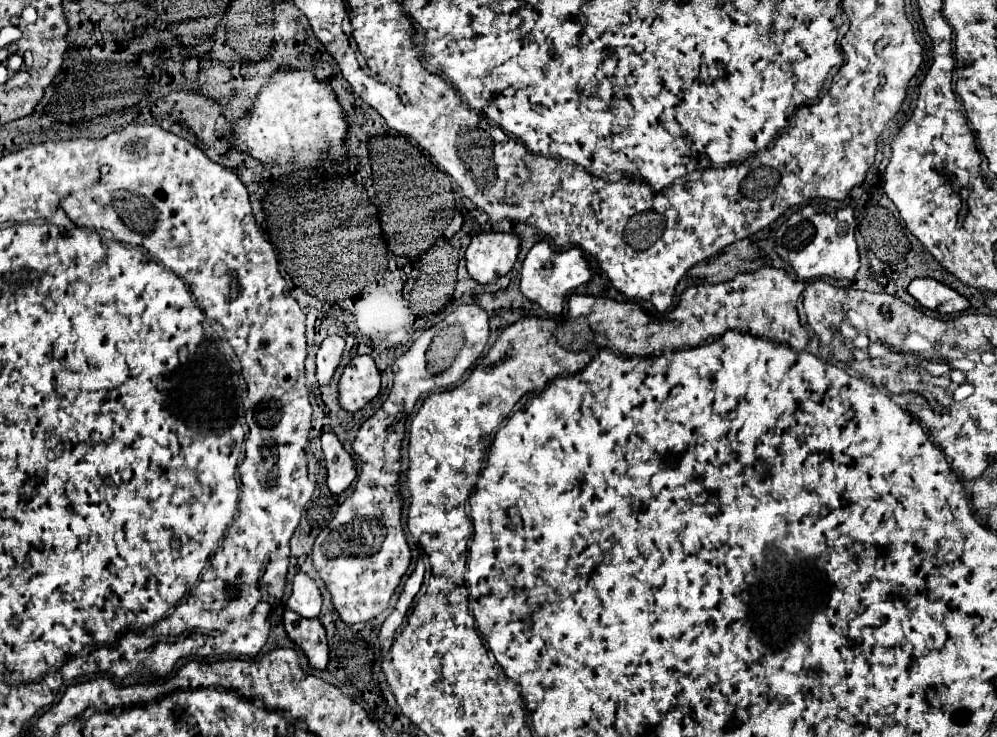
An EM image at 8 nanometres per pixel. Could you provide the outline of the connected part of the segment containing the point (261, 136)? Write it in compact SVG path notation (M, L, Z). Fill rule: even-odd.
M280 68L272 74L272 84L258 94L250 118L238 120L230 140L240 152L248 152L268 166L312 166L324 154L334 154L336 162L346 160L346 130L346 116L326 82L318 82L310 70Z

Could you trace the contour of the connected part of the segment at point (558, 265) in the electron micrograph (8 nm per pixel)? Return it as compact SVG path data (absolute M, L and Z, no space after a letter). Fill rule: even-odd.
M546 240L532 246L528 252L524 264L522 264L522 280L520 290L522 294L540 304L542 310L548 314L560 314L564 308L564 298L568 292L578 288L580 284L586 284L592 280L592 268L580 248L568 248L568 250L552 250Z

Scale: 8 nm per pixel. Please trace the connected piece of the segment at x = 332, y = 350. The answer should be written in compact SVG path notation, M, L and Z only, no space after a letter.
M328 336L322 342L322 346L318 348L318 352L316 352L316 368L318 368L316 378L318 378L320 386L330 384L330 380L340 364L342 352L344 352L344 340L340 336Z

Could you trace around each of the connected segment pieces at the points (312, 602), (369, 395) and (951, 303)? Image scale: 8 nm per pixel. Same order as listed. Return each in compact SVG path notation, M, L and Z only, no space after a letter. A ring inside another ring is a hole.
M298 572L294 576L294 588L288 600L288 608L306 618L318 618L320 606L322 606L322 592L318 584L308 574Z
M356 356L344 368L338 384L340 406L348 412L356 412L366 406L380 392L380 372L370 356Z
M916 278L910 282L908 292L928 310L934 310L938 314L954 314L962 312L970 306L970 302L960 296L950 286L936 282L932 278Z

